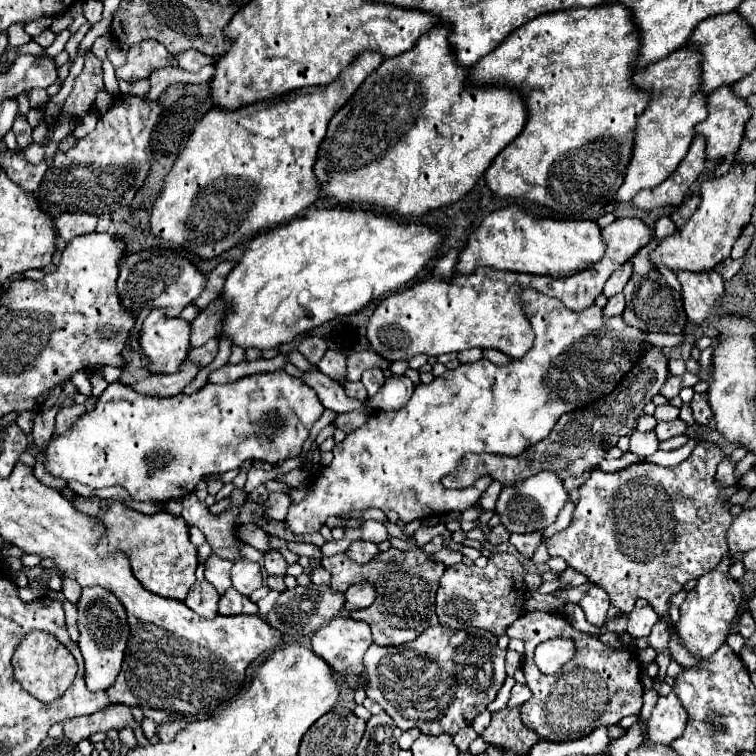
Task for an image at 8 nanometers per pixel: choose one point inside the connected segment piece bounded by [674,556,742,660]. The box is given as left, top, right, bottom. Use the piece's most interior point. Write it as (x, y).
(706, 616)

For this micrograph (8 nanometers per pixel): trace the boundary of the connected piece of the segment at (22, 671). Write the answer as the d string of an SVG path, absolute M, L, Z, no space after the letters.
M38 630L30 632L20 642L20 646L14 652L12 666L14 666L14 678L22 684L22 688L42 702L52 702L60 698L62 692L65 692L72 684L78 669L72 654L54 636L38 632Z

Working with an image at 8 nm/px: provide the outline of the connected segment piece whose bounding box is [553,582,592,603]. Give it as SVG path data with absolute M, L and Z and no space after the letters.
M587 582L585 585L569 588L566 590L559 590L553 594L558 596L558 598L562 598L562 600L564 600L566 603L578 603L586 595L591 586L592 584Z

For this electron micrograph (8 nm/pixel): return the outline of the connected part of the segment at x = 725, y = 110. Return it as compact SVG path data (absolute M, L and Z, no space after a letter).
M720 86L720 90L714 90L708 96L708 118L696 126L696 132L706 138L706 156L712 160L724 158L728 154L736 154L744 136L746 122L750 120L750 106L744 98L732 94L730 86Z

